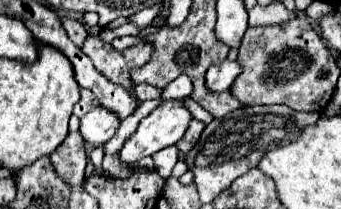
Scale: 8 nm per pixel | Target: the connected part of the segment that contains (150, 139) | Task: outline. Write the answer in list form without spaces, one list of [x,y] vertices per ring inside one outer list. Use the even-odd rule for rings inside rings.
[[[166,100],[152,110],[138,126],[138,130],[126,140],[120,150],[120,158],[126,164],[134,164],[144,156],[152,156],[158,150],[176,144],[192,120],[192,114],[184,106],[184,100]]]

